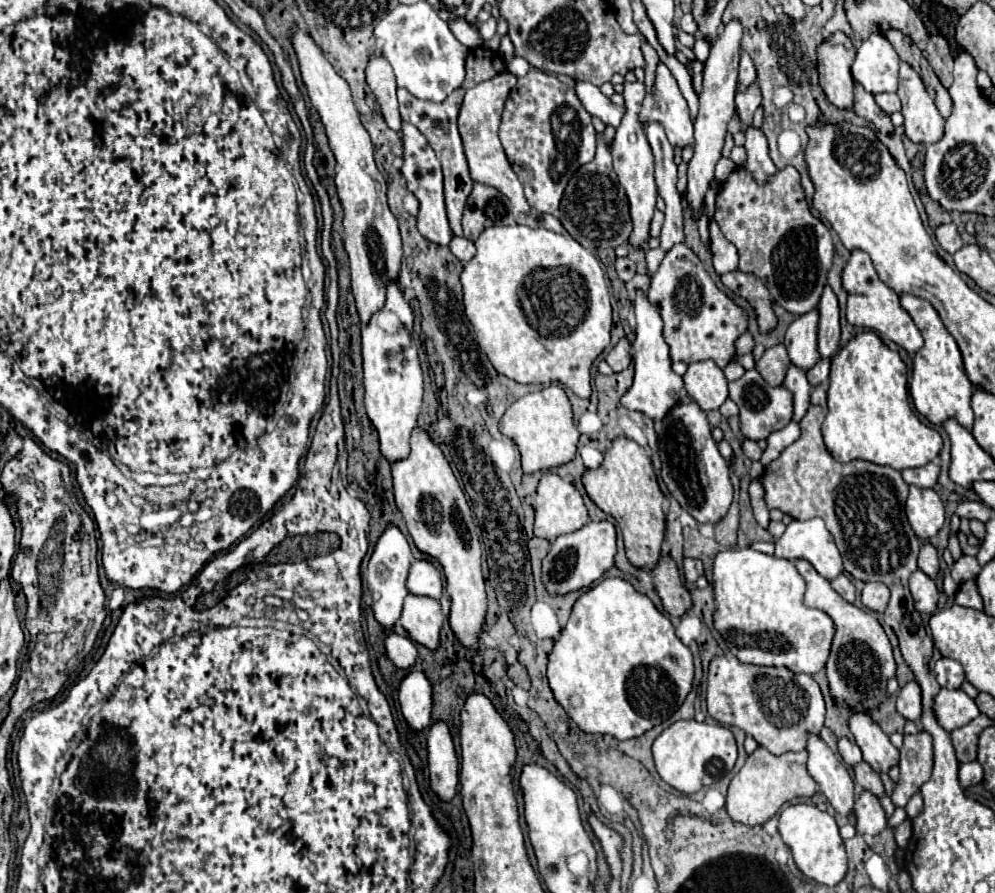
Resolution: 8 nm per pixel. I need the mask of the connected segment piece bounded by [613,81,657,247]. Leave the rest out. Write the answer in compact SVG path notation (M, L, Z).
M641 81L625 83L623 97L625 97L625 117L619 125L615 141L613 141L613 167L619 177L619 183L623 185L625 193L629 197L631 221L633 221L633 233L631 233L629 243L635 247L641 247L641 243L649 239L649 223L651 223L651 217L655 211L655 201L657 201L657 185L653 179L653 155L651 155L651 147L647 143L643 123L639 121L641 103L645 99L643 83Z

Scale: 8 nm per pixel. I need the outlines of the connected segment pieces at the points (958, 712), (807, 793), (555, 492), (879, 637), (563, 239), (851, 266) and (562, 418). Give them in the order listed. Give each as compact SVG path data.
M941 689L935 697L933 711L945 731L963 727L979 715L975 701L963 689Z
M757 747L741 767L741 771L731 779L725 809L733 821L745 823L749 827L763 825L769 821L783 803L795 797L811 797L817 793L817 783L807 773L807 751L789 751L783 755L773 755L765 747Z
M543 473L543 477L539 479L533 509L535 509L535 537L543 537L549 541L555 541L555 537L563 533L573 533L589 523L587 507L583 503L581 493L575 489L573 483L561 479L555 473Z
M805 559L793 561L801 577L807 581L807 593L805 593L805 605L825 611L837 627L831 655L827 661L827 679L829 679L829 693L835 701L835 705L847 707L849 711L863 711L873 713L887 697L887 681L895 677L895 659L891 651L891 643L881 627L881 623L875 619L873 613L867 613L865 609L859 609L845 601L839 593L831 589L831 583L821 577L815 567Z
M511 225L511 227L487 227L475 241L477 253L471 261L465 263L461 273L461 285L463 285L463 305L465 315L471 321L475 329L475 337L479 347L485 351L485 355L491 359L497 373L517 381L517 383L533 383L533 385L549 385L551 381L559 381L567 389L571 389L577 397L589 397L591 395L591 383L589 383L589 371L591 363L601 355L601 351L611 343L611 303L609 303L609 289L605 283L605 273L601 269L601 263L597 257L593 257L587 249L583 249L573 237L561 235L547 229L531 229L527 225Z
M853 251L845 269L843 269L843 287L849 293L847 299L847 321L857 327L867 327L879 331L881 337L891 339L907 353L917 353L923 347L921 331L915 327L909 313L899 305L899 295L891 291L877 275L871 259L863 251Z
M549 385L541 391L523 395L515 403L511 403L499 421L499 431L505 437L513 439L519 447L523 471L527 475L569 463L575 457L579 441L579 431L573 423L571 403L559 385Z

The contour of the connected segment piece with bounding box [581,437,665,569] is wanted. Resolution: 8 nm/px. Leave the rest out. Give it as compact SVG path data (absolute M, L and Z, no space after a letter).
M617 437L613 445L605 451L603 463L597 469L587 469L581 481L595 505L619 523L629 561L635 567L653 569L657 565L661 543L665 537L665 515L663 493L659 489L653 463L647 451L633 439Z

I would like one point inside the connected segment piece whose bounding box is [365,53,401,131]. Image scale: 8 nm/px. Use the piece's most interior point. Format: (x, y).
(380, 78)

